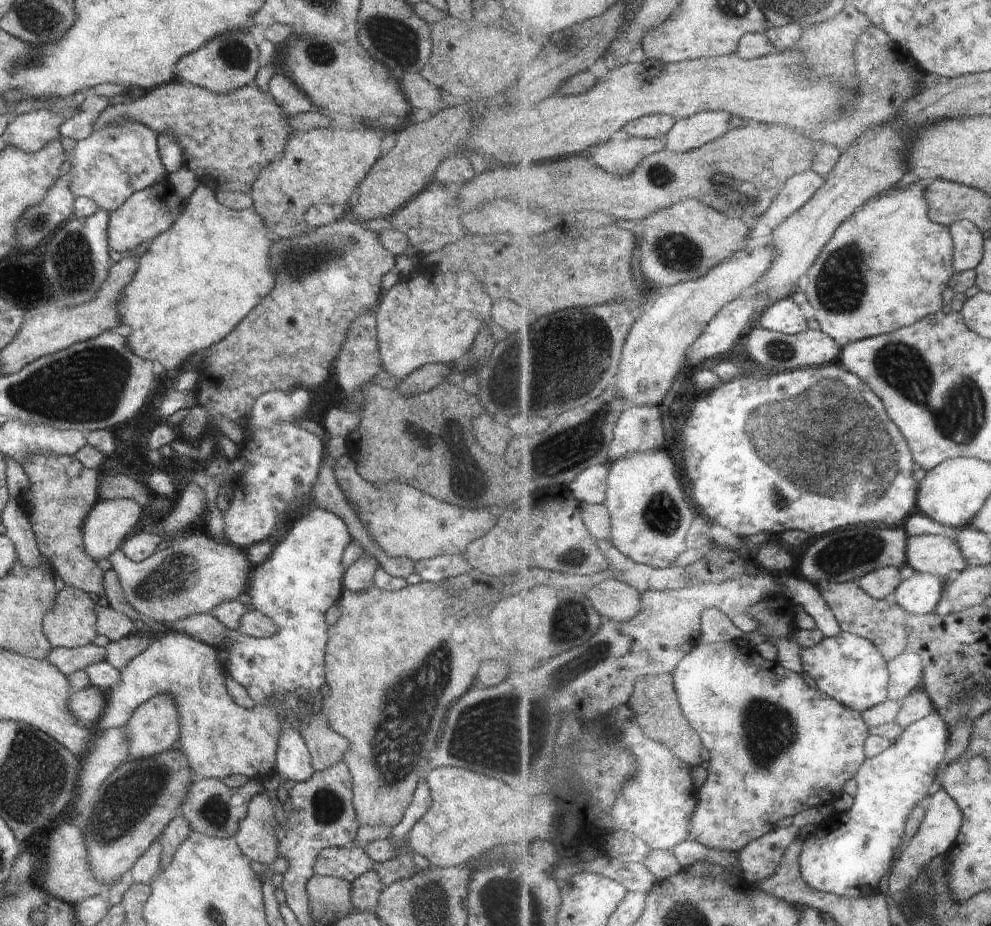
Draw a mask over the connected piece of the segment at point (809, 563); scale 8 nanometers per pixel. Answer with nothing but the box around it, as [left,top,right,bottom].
[801,525,908,586]

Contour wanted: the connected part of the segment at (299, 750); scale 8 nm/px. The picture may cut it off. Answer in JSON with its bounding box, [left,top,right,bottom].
[276,720,314,784]

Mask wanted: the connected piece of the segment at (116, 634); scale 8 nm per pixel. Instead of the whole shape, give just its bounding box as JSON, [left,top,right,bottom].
[94,603,134,642]

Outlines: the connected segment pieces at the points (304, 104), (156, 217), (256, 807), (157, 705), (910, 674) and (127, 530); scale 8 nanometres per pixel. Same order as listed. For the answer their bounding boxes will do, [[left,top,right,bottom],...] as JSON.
[[269,71,313,116],[107,179,188,254],[235,791,279,867],[124,696,178,760],[889,649,924,703],[83,498,142,562]]

